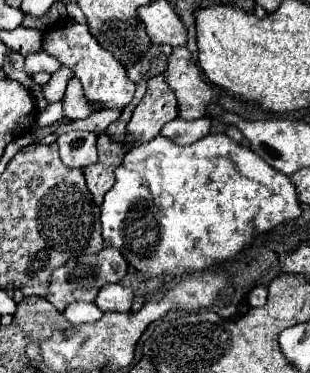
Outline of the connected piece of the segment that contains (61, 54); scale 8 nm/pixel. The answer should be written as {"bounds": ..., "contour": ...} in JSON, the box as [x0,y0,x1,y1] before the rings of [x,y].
{"bounds":[44,21,134,111],"contour":[[[62,21],[58,23],[46,37],[44,37],[44,49],[54,55],[62,65],[70,67],[76,77],[80,79],[84,87],[84,97],[100,105],[102,109],[118,109],[122,111],[134,97],[134,83],[128,79],[126,69],[112,57],[110,51],[102,49],[98,41],[90,35],[88,25],[80,25],[76,21]]]}

